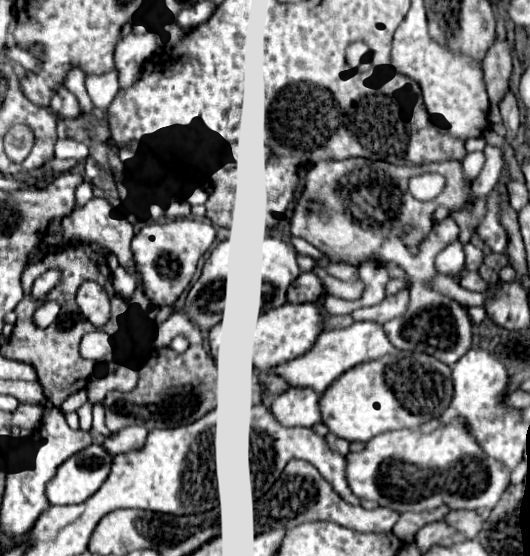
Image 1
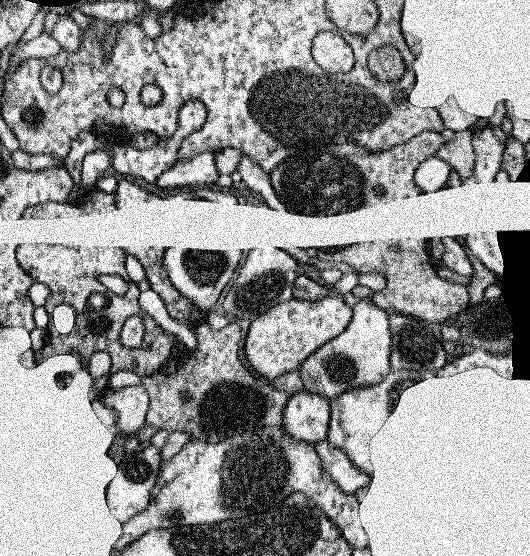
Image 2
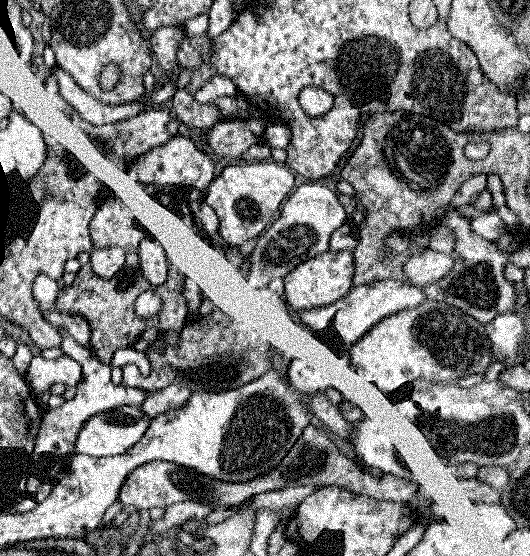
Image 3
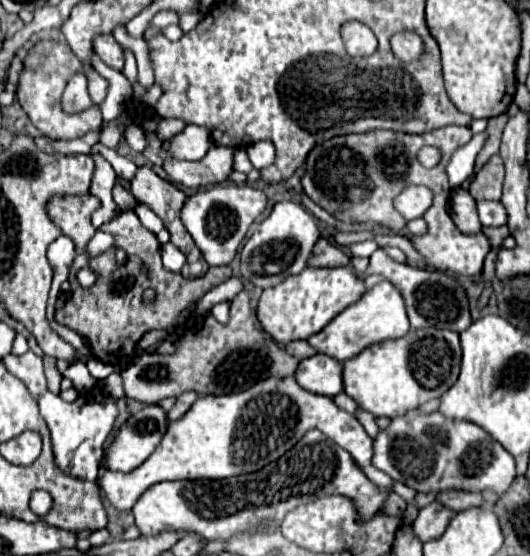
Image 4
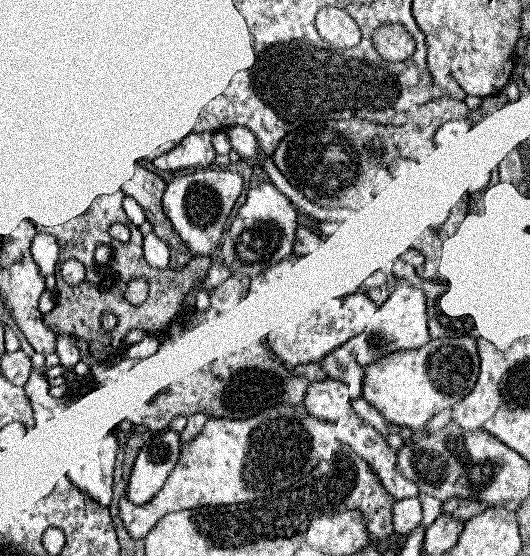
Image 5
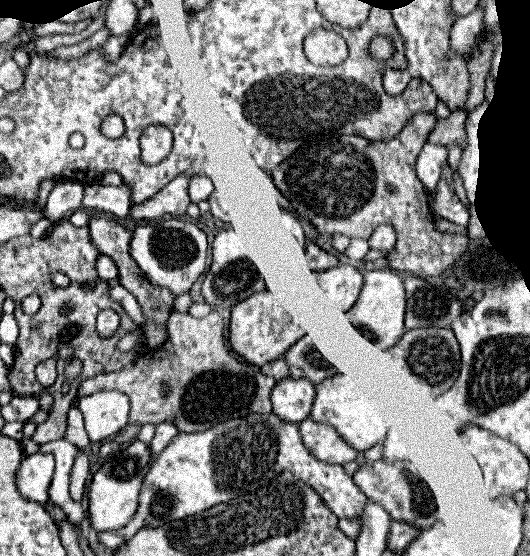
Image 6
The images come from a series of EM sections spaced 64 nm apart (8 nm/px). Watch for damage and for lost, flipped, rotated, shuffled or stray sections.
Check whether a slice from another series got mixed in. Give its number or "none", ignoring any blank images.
none

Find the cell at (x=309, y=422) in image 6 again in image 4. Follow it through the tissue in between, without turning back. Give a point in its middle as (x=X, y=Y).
(x=344, y=401)

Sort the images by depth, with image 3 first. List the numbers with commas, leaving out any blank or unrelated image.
3, 1, 4, 5, 2, 6

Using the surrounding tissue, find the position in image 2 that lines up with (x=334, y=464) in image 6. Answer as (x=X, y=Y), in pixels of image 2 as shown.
(x=351, y=495)

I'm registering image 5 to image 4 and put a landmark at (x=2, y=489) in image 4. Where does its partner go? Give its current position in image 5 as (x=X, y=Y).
(x=16, y=527)

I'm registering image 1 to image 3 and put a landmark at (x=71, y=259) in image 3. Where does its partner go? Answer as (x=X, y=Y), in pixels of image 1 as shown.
(x=5, y=312)

